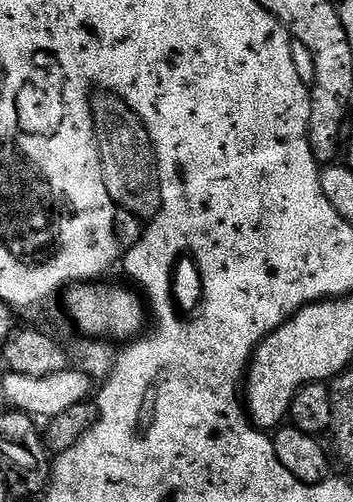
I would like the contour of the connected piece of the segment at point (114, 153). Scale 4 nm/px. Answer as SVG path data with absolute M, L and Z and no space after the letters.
M99 91L89 101L89 121L95 124L95 133L99 136L97 150L101 159L101 175L105 179L105 191L109 191L111 202L116 207L129 211L141 219L154 219L161 207L161 183L159 182L159 164L155 158L155 148L151 142L145 123L132 109L116 97L115 94Z

